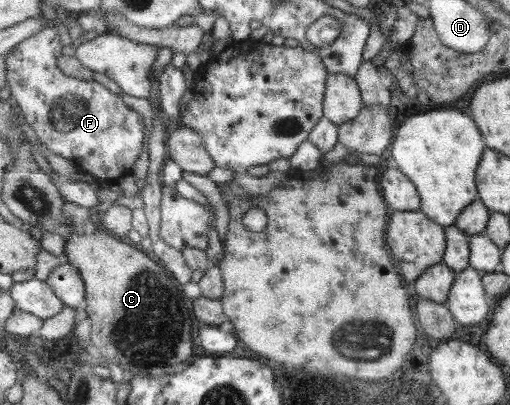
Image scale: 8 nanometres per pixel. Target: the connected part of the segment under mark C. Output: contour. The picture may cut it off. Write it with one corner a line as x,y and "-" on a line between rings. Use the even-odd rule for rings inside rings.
106,229
96,230
91,235
84,235
82,232
73,231
71,234
65,235
65,238
66,242
63,257
70,264
76,266
76,269
79,269
79,272
82,274
83,280
85,281
87,299
85,307
92,323
90,339
96,352
100,353
106,361
117,363
125,370
125,374
127,374
128,371
134,371
134,373
131,373
130,377
136,375
158,379
160,376
182,373
182,371
188,367
188,365
186,365
186,359
192,357
192,309
186,305
184,295
182,295
182,292
184,291
178,289
176,279
172,277
169,269
160,267
160,265
156,263
156,259
150,259
150,257
146,255
146,251
141,250
140,247
136,249
136,247
124,243
120,237
116,237

